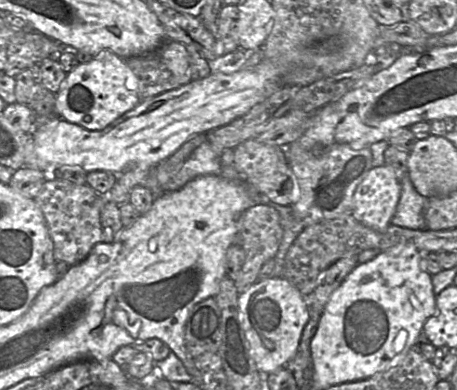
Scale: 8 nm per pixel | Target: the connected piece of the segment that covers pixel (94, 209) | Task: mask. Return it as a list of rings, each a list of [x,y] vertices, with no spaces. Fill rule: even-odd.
[[[63,179],[45,181],[34,200],[44,215],[53,241],[55,261],[73,266],[83,261],[96,244],[103,242],[100,221],[103,197],[88,184],[76,185]]]

